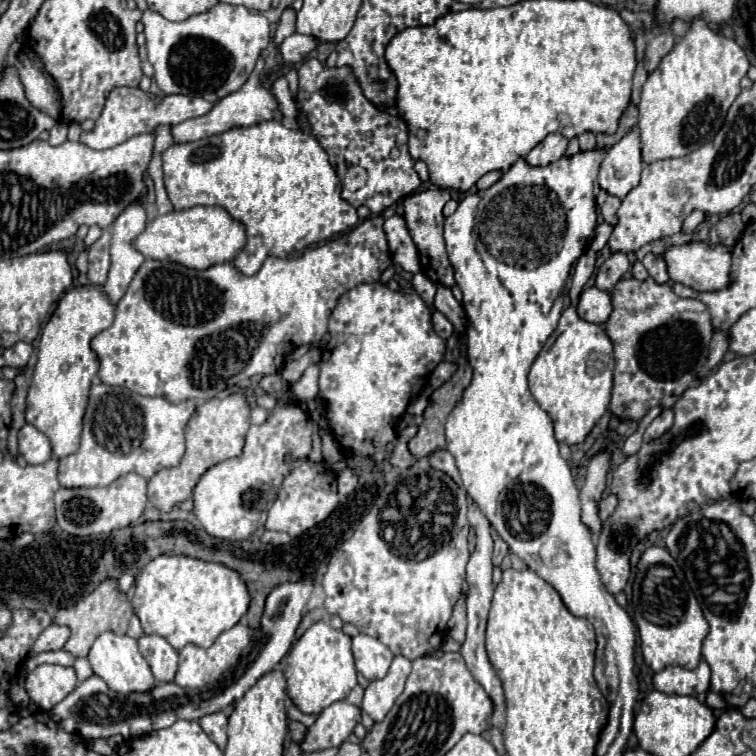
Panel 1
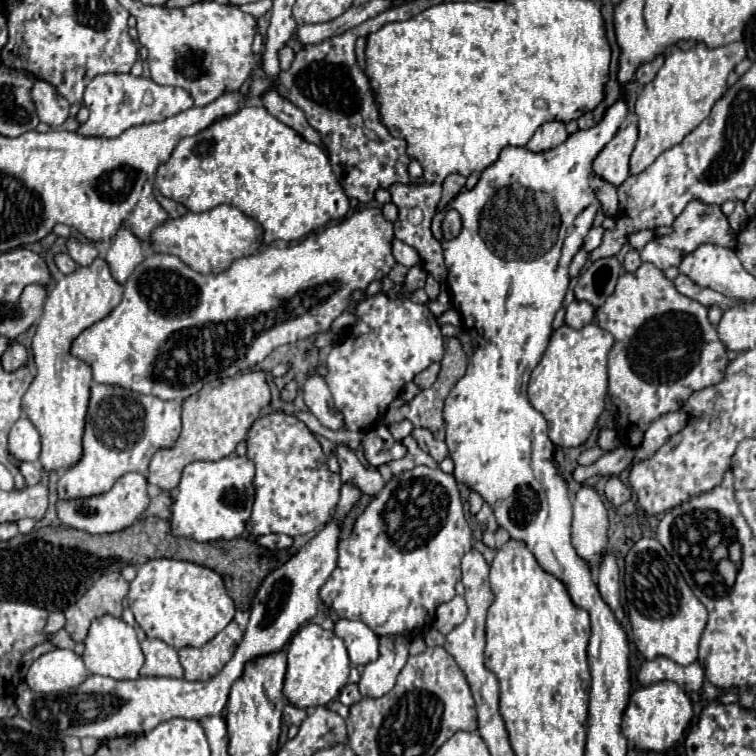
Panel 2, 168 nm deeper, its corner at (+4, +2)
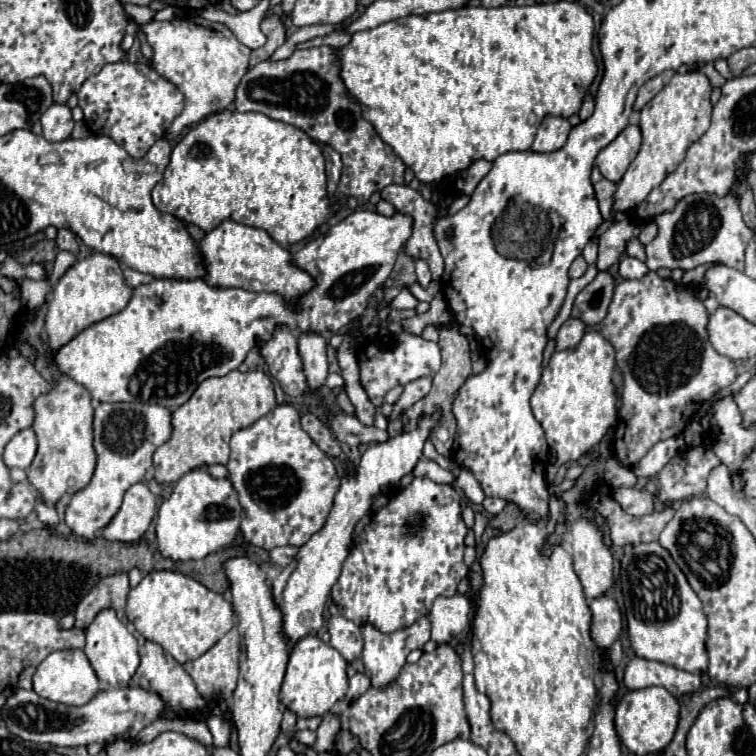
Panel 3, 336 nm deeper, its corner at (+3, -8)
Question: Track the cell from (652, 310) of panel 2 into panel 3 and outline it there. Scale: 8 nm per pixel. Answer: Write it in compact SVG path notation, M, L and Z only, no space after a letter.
M647 272L641 280L623 280L615 286L615 296L605 320L599 324L599 332L613 344L617 352L617 368L623 374L619 426L615 440L615 458L623 466L633 468L641 456L645 456L645 452L657 444L657 440L681 434L703 402L707 402L719 388L727 388L735 382L735 364L727 356L717 354L717 350L711 346L707 322L709 314L703 302L689 294L685 286L657 276L657 272Z

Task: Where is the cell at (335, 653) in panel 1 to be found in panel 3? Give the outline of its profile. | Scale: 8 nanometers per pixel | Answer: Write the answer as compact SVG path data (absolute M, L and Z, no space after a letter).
M305 636L301 638L287 664L287 674L281 686L281 704L287 706L291 712L297 714L297 718L309 718L309 716L325 716L335 702L345 698L349 680L347 680L347 660L329 644L325 644L317 636Z

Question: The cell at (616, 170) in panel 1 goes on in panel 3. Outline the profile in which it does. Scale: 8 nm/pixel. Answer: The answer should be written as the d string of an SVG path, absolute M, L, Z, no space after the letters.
M627 126L609 146L605 146L597 156L597 166L603 178L611 182L619 182L627 172L629 164L637 156L641 148L641 132L639 126Z

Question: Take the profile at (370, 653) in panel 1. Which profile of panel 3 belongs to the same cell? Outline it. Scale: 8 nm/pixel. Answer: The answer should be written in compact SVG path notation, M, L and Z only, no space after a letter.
M335 614L329 618L329 634L331 634L331 646L335 650L341 652L341 656L347 662L353 662L357 658L361 658L363 652L363 636L361 636L361 628L349 620L345 620L343 616Z

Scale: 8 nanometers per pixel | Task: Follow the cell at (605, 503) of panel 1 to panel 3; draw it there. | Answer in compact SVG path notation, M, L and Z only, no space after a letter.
M611 488L611 498L633 516L643 516L653 512L653 496L637 488Z

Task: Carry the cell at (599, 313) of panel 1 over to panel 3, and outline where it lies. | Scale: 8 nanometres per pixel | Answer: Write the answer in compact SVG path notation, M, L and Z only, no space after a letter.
M569 318L561 330L557 332L557 350L565 350L565 348L573 348L579 344L579 340L585 334L585 324L579 318Z

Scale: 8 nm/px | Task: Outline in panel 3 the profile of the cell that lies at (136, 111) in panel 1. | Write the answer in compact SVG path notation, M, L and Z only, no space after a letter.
M131 62L107 64L99 74L85 80L77 98L89 130L113 138L133 158L141 158L185 108L185 98L175 84L157 76L151 66Z

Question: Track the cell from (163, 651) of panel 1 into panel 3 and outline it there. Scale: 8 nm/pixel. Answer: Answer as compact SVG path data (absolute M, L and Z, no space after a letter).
M145 642L139 650L141 656L141 664L133 676L133 680L129 682L129 686L139 686L145 688L149 692L157 692L163 700L169 700L169 704L177 704L177 708L185 708L185 714L189 712L197 712L197 708L205 708L205 700L203 696L195 690L195 684L191 680L191 676L183 670L183 666L171 656L167 654L159 644L155 642Z

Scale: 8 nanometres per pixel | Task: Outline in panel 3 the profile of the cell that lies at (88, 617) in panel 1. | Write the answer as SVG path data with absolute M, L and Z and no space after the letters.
M113 574L113 576L101 578L95 584L95 588L85 596L85 600L81 600L81 604L77 606L75 628L87 630L93 618L105 608L113 608L117 612L117 618L125 620L127 594L129 594L127 574Z

